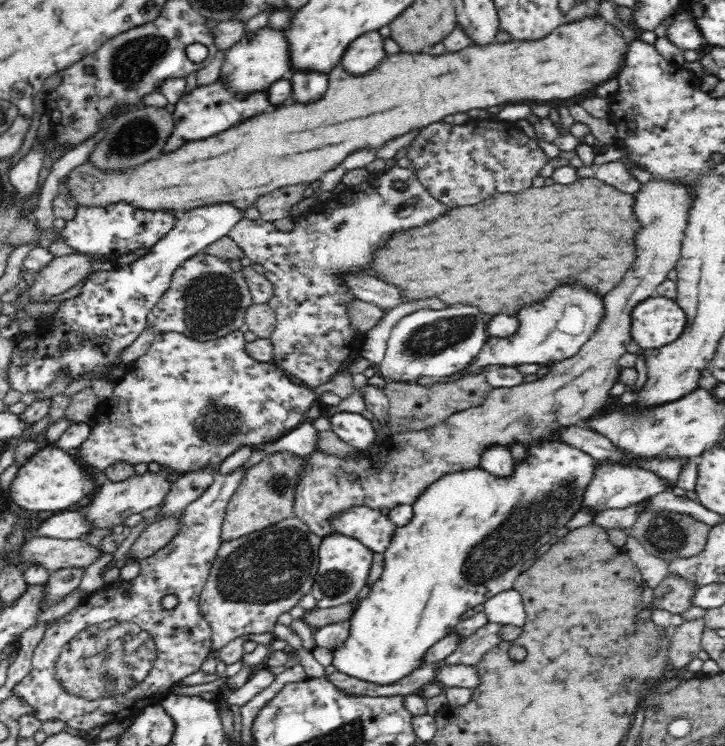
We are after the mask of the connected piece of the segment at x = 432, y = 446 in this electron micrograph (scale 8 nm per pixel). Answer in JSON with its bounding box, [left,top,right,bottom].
[295,180,691,537]

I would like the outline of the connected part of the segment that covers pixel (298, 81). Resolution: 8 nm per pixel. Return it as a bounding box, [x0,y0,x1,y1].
[291,69,328,102]

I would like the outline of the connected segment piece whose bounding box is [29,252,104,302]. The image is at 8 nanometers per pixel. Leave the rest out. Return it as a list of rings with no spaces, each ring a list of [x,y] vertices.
[[[71,253],[60,257],[52,257],[47,265],[37,272],[35,282],[30,288],[30,294],[34,301],[46,301],[49,296],[62,294],[78,284],[90,268],[94,268],[94,262],[101,260],[102,255],[92,253]]]

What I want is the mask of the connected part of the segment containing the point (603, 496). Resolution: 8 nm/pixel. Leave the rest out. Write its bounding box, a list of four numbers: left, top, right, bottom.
[582,465,672,514]

